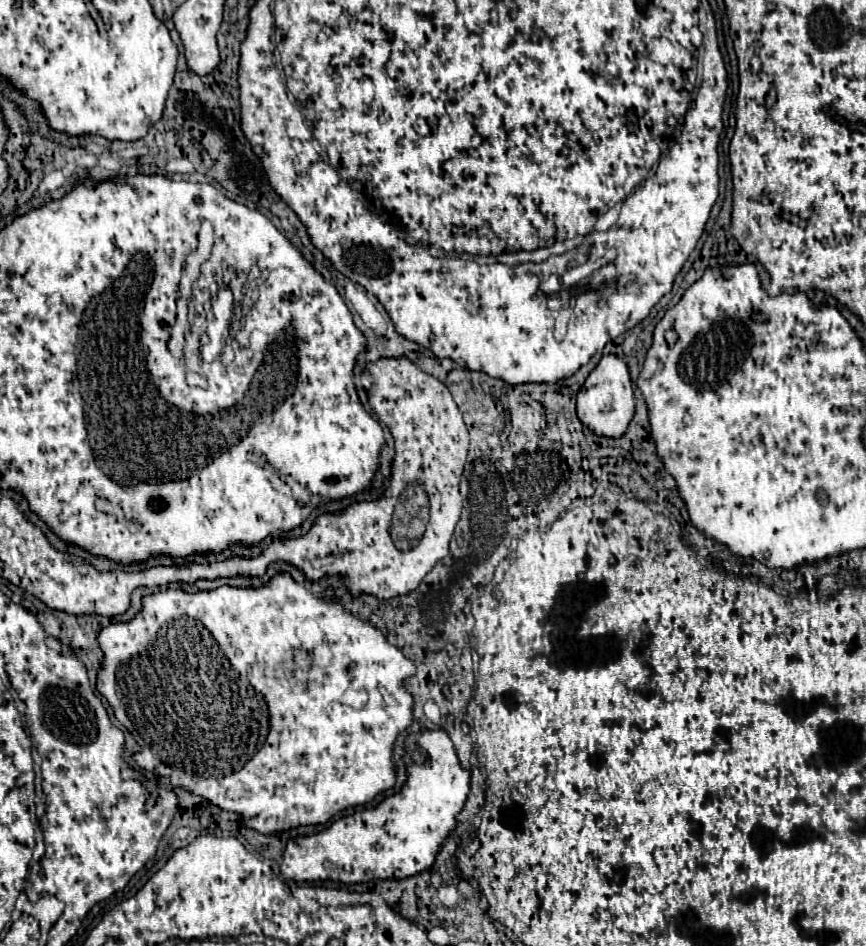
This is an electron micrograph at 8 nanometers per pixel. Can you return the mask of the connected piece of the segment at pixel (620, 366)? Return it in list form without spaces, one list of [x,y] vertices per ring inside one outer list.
[[[605,354],[595,370],[587,376],[583,390],[577,394],[577,414],[585,426],[589,426],[599,436],[619,438],[625,434],[633,414],[635,414],[635,396],[629,376],[629,366],[617,354]]]

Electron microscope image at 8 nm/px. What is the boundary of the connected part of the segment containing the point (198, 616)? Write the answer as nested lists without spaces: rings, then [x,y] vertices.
[[[289,574],[275,576],[259,590],[221,586],[213,592],[189,594],[183,590],[165,590],[145,596],[141,614],[137,614],[129,624],[111,624],[99,632],[99,646],[105,660],[97,678],[97,690],[113,706],[115,718],[139,742],[139,766],[145,768],[145,764],[141,764],[145,762],[145,748],[157,752],[161,762],[173,770],[169,784],[199,794],[223,810],[241,814],[245,826],[261,834],[273,834],[299,824],[323,824],[337,812],[349,806],[365,804],[373,800],[375,794],[389,790],[395,784],[391,764],[393,742],[397,734],[413,722],[413,698],[403,690],[403,678],[415,674],[413,662],[405,658],[399,648],[391,646],[377,628],[345,612],[335,602],[325,602],[307,592],[303,586],[293,582]]]

